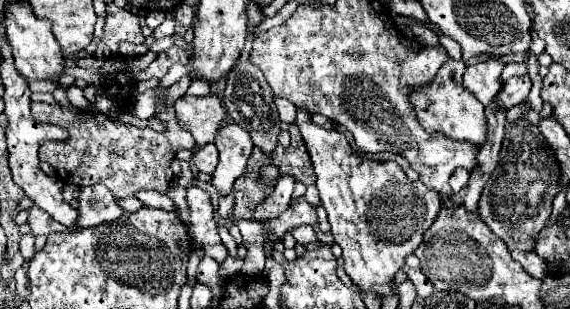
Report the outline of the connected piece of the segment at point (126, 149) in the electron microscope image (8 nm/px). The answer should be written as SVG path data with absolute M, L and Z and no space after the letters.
M182 77L166 91L168 107L158 115L168 125L166 133L156 133L152 129L140 129L128 123L112 121L102 113L96 113L88 119L74 119L72 109L66 109L60 105L48 105L48 103L32 103L32 117L38 123L62 125L70 133L68 141L44 143L38 151L38 157L40 161L46 161L48 165L52 165L64 183L78 185L78 187L100 183L100 185L106 185L116 199L134 197L140 189L154 189L154 191L166 193L174 179L170 163L174 161L176 151L194 149L196 145L192 135L176 123L174 109L172 109L172 101L184 95L188 85L190 85L190 77Z

